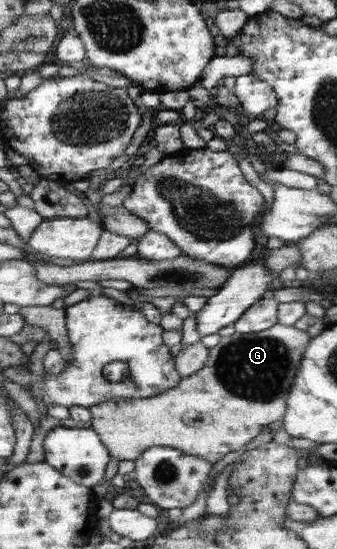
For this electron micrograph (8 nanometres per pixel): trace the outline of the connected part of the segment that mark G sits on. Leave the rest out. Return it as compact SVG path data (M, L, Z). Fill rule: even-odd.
M280 323L262 332L242 334L235 331L222 337L211 349L206 366L197 374L183 378L177 388L152 398L116 397L93 404L89 408L92 413L91 428L101 436L110 456L119 460L135 461L145 450L166 445L213 463L218 462L226 454L252 442L260 434L262 426L284 419L289 408L288 394L311 339L306 331Z

